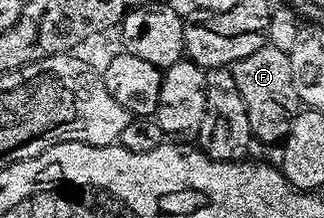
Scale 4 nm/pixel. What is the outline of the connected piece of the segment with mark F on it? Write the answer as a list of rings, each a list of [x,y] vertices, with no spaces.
[[[266,43],[261,50],[253,50],[249,58],[241,58],[230,65],[230,70],[245,102],[245,114],[249,114],[252,137],[263,144],[278,145],[286,140],[293,118],[297,118],[301,111],[299,95],[297,90],[293,90],[293,70],[289,66],[287,52]]]

